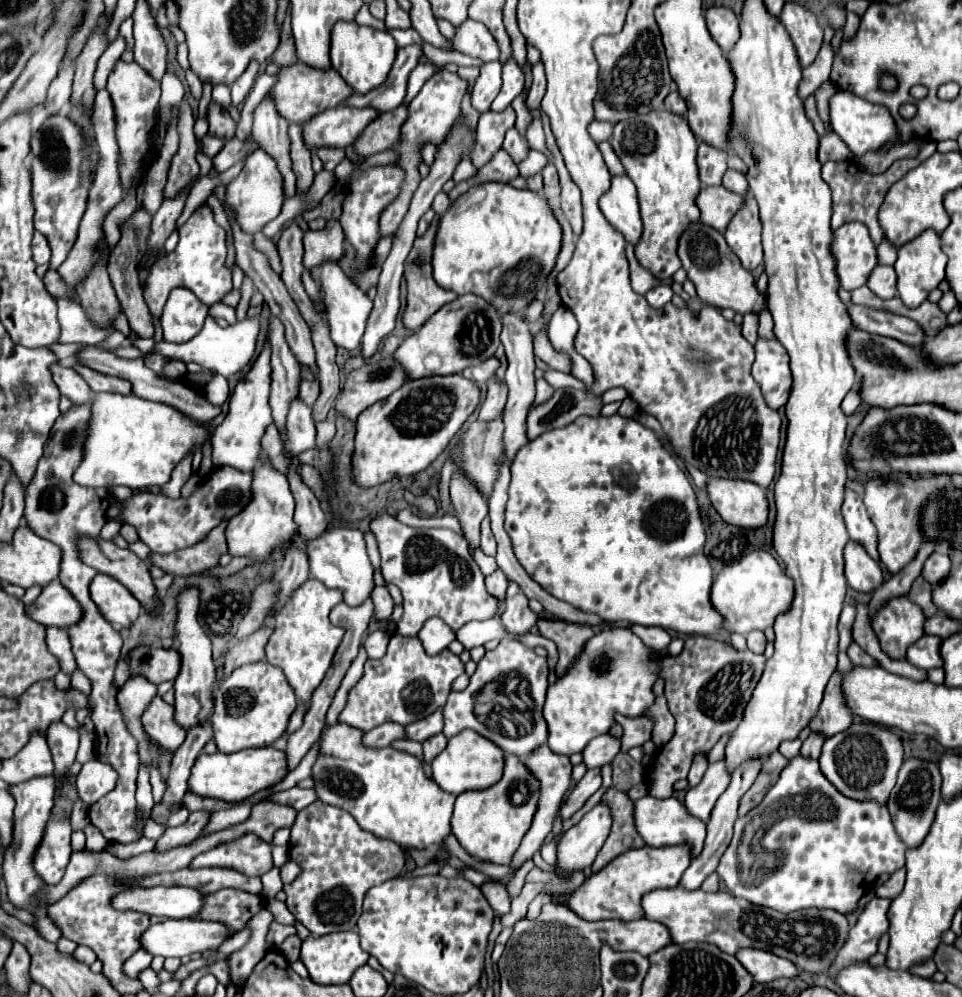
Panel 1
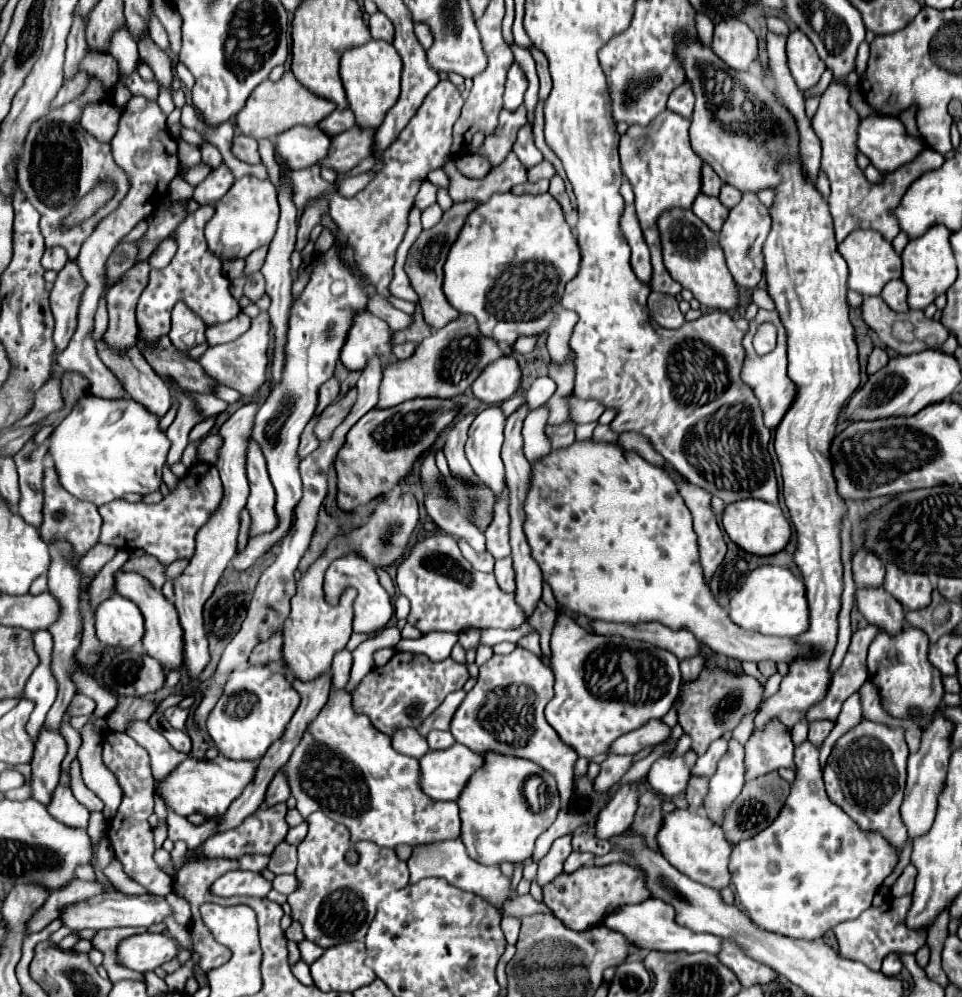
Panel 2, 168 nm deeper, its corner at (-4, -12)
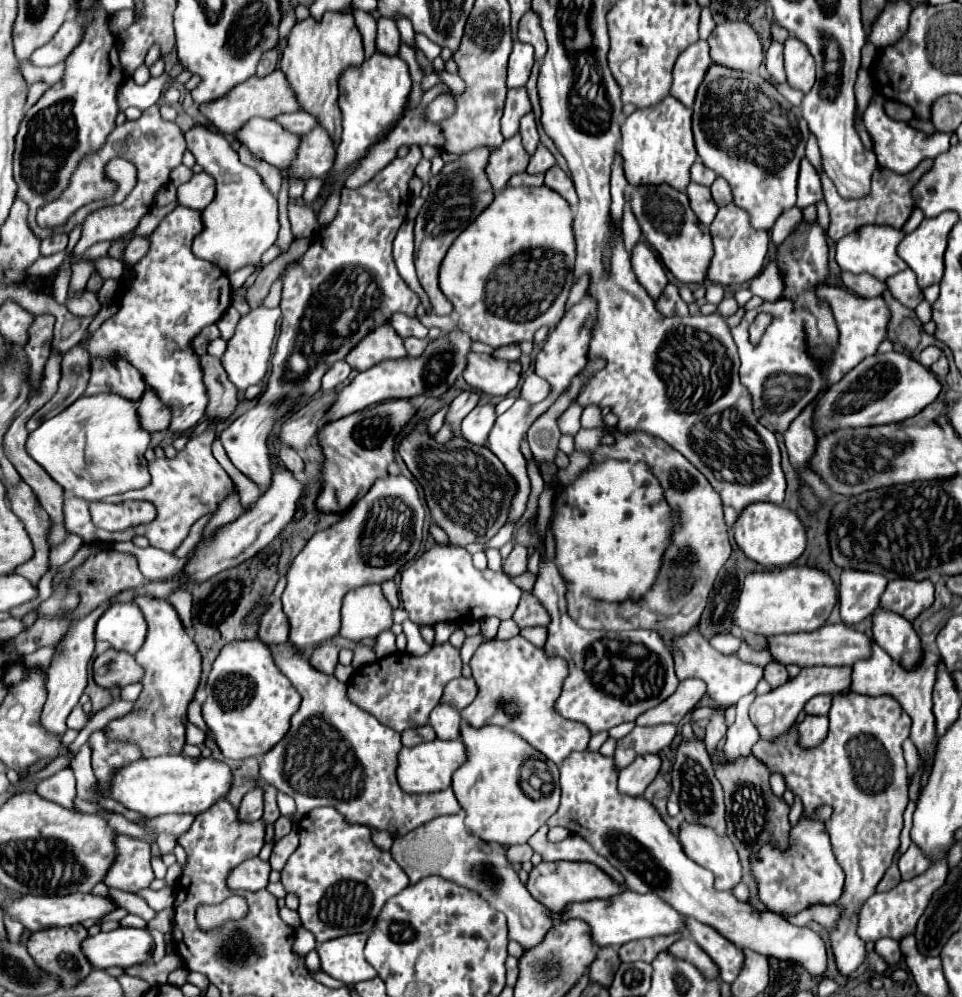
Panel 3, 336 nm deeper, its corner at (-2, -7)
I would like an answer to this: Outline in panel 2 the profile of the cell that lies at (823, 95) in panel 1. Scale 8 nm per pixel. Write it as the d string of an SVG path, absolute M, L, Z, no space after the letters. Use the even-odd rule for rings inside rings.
M829 84L829 88L821 96L819 110L813 116L811 124L823 146L821 168L825 170L825 174L831 182L829 208L831 208L831 216L833 216L833 224L835 224L835 238L837 238L837 242L843 242L843 238L847 234L851 234L853 230L865 228L865 230L879 232L885 240L891 242L901 232L897 218L895 218L895 208L899 206L903 194L921 174L939 168L945 162L945 158L935 150L925 148L925 150L921 150L921 154L915 160L911 160L911 162L903 164L901 168L897 168L895 172L887 174L883 184L869 184L865 180L863 170L859 170L855 164L857 120L859 120L857 112L849 106L849 88L845 88L841 84Z

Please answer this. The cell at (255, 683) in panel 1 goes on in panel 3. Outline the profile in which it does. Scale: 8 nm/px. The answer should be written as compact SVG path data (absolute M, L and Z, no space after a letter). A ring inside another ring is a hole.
M239 639L223 645L207 677L203 719L215 735L225 757L247 759L265 755L289 731L291 715L299 709L301 695L275 667L269 647L261 639Z

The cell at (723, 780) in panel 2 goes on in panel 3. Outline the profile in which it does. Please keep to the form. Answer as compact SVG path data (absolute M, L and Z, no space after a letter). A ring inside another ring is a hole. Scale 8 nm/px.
M755 695L743 697L743 699L739 701L739 705L737 705L735 723L727 729L725 747L723 747L723 753L725 753L725 759L727 759L727 761L737 759L739 755L749 755L749 753L751 753L751 747L759 741L759 731L757 731L757 727L751 723L749 713L747 713L753 699L755 699Z

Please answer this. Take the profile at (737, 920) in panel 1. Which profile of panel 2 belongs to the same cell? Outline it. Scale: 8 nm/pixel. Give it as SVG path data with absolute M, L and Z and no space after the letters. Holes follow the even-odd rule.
M649 898L641 904L631 904L631 906L623 906L619 910L615 910L613 914L609 914L605 918L605 926L619 930L625 934L625 938L641 948L641 950L659 950L659 952L707 952L707 954L719 954L721 952L721 944L725 940L721 940L719 936L713 934L697 934L685 926L679 926L675 922L675 908L671 904L665 904L663 900L657 898Z

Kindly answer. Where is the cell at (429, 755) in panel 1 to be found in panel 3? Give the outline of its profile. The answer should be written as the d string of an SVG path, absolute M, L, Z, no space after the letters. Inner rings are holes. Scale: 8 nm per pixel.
M437 703L431 711L429 725L435 729L439 739L457 739L461 727L461 713L449 703Z

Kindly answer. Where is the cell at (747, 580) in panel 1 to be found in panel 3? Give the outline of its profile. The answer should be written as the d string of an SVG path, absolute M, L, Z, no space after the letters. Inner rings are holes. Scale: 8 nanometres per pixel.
M777 567L753 571L747 575L739 605L733 613L733 623L743 631L759 635L783 635L815 631L829 619L839 597L839 589L831 575L817 567Z

